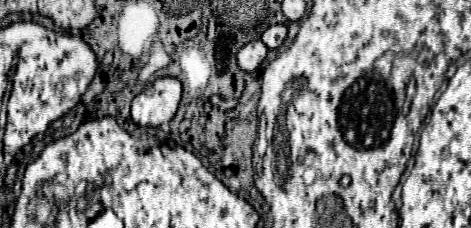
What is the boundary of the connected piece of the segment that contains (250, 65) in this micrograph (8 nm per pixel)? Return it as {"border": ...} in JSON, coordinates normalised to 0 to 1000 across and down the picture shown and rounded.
{"border":[[[535,175],[518,211],[510,211],[510,228],[501,237],[501,263],[518,316],[544,316],[556,263],[565,254],[565,237],[569,237],[565,193],[556,175]]]}

